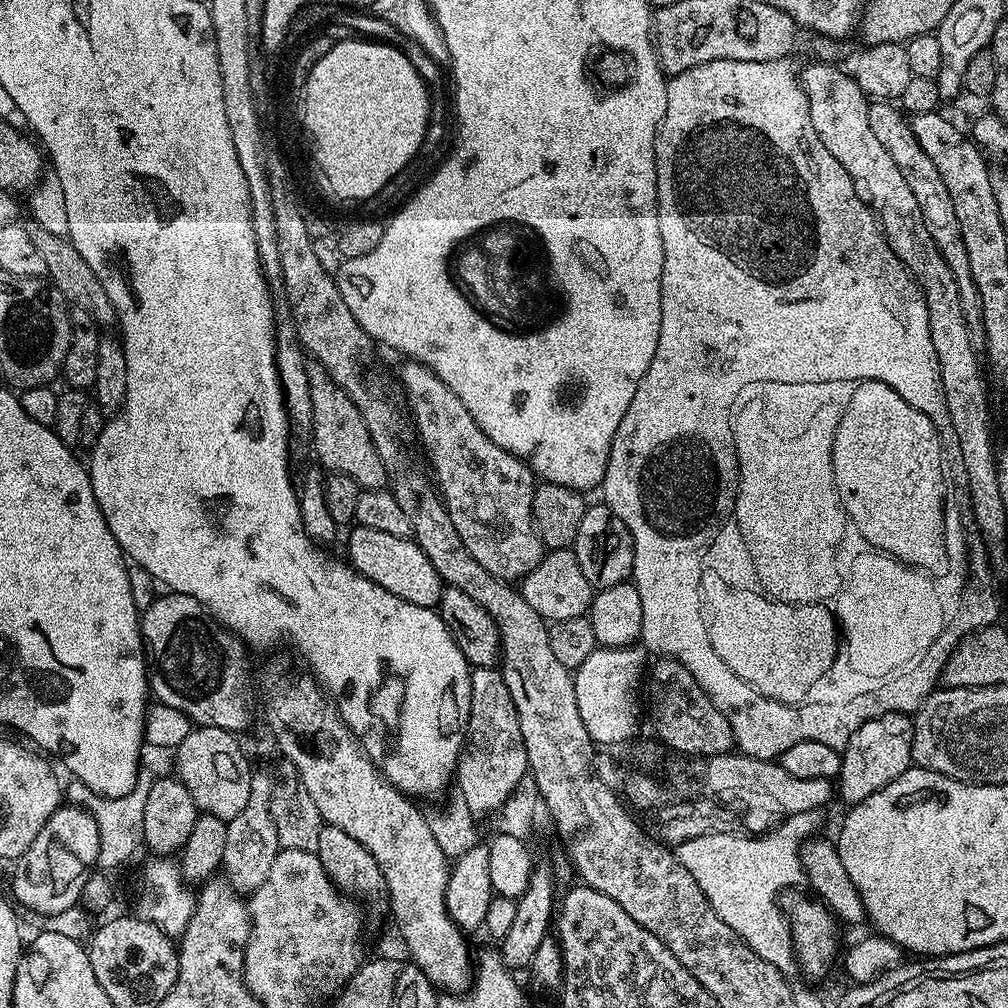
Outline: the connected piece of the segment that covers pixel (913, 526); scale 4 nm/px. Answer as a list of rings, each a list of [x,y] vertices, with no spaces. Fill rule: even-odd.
[[[853,380],[850,385],[849,401],[845,403],[842,409],[842,416],[838,420],[837,427],[833,429],[831,438],[832,447],[828,448],[828,472],[832,472],[832,488],[828,488],[828,496],[836,496],[836,510],[843,512],[843,518],[848,520],[849,525],[856,532],[857,536],[865,539],[865,545],[874,551],[887,553],[892,559],[896,559],[898,563],[906,564],[911,568],[915,568],[919,572],[931,574],[933,577],[943,577],[943,572],[948,568],[948,544],[944,541],[944,492],[946,496],[946,481],[944,479],[944,457],[940,451],[940,439],[936,433],[934,422],[930,422],[930,418],[926,418],[926,414],[922,414],[922,410],[914,410],[914,406],[910,406],[910,402],[906,402],[906,398],[902,398],[902,394],[898,394],[898,390],[890,390],[890,386],[886,386],[886,382],[878,382],[877,380]]]

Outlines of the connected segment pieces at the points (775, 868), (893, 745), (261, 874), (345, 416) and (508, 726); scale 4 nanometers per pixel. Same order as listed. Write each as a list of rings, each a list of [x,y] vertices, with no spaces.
[[[819,811],[803,812],[787,817],[779,826],[773,827],[770,834],[764,834],[761,840],[752,836],[719,835],[694,838],[692,841],[682,842],[674,848],[677,858],[694,874],[694,882],[698,882],[698,890],[706,894],[714,914],[734,930],[758,954],[758,958],[766,958],[770,966],[774,966],[781,974],[789,978],[798,972],[796,951],[792,945],[792,928],[788,924],[788,917],[780,906],[780,897],[785,890],[805,883],[804,867],[800,861],[800,845],[805,840],[815,837],[820,828]]]
[[[887,712],[854,730],[840,757],[838,796],[845,800],[845,805],[860,804],[866,798],[870,798],[870,794],[894,782],[894,778],[901,776],[907,768],[913,767],[912,721],[911,715]]]
[[[253,771],[250,802],[246,802],[242,814],[228,821],[226,830],[226,850],[224,851],[223,875],[228,877],[232,889],[241,894],[251,894],[266,882],[266,877],[274,867],[274,858],[278,858],[281,847],[278,842],[278,830],[272,817],[272,776],[268,772]]]
[[[315,362],[308,365],[308,378],[310,380],[310,410],[312,411],[312,448],[316,451],[319,467],[329,473],[337,472],[354,478],[361,489],[383,488],[388,484],[386,466],[382,466],[382,458],[378,458],[378,450],[370,438],[370,430],[366,430],[366,422],[362,422],[362,414],[358,414],[358,406],[326,374],[322,365]]]
[[[499,667],[495,668],[472,668],[472,677],[470,678],[470,714],[468,715],[468,731],[464,737],[464,751],[460,754],[460,760],[456,764],[454,773],[454,784],[458,789],[458,795],[466,802],[466,806],[470,806],[473,817],[481,818],[480,816],[488,816],[499,813],[503,808],[504,803],[510,798],[510,794],[518,786],[518,782],[522,782],[522,778],[529,775],[530,769],[528,767],[528,755],[526,754],[526,746],[522,742],[522,730],[518,726],[518,710],[514,706],[514,698],[510,698],[510,690],[506,690],[506,682],[504,681],[504,674]]]

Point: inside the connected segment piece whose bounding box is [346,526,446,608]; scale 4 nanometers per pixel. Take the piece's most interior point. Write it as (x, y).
(397, 564)

